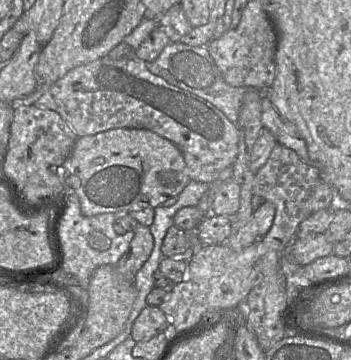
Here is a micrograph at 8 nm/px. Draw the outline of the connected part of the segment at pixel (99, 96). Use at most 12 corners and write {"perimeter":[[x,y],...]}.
{"perimeter":[[137,57],[80,65],[23,102],[77,137],[150,130],[191,181],[238,154],[234,123]]}

